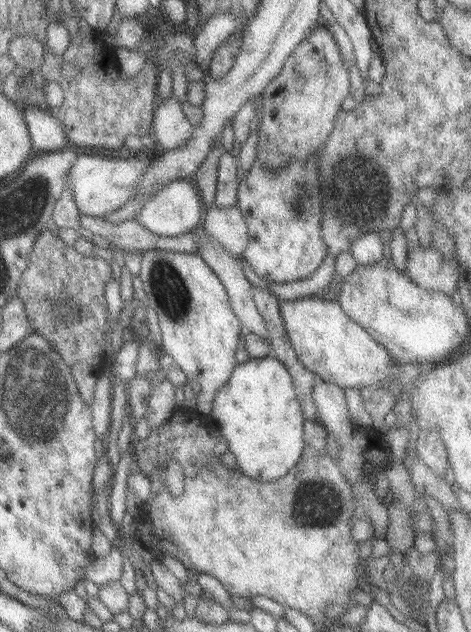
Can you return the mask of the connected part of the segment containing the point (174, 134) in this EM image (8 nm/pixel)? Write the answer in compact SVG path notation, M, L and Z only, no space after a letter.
M170 95L155 104L151 132L161 150L181 148L189 139L191 123L185 118L180 102Z

